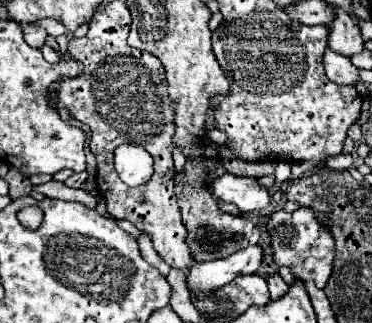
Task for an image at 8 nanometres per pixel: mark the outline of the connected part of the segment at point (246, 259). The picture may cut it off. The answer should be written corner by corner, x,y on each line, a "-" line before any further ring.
250,246
246,250
240,250
228,258
212,260
194,264
188,274
188,290
190,294
212,294
216,288
230,284
238,276
256,274
262,262
262,248

